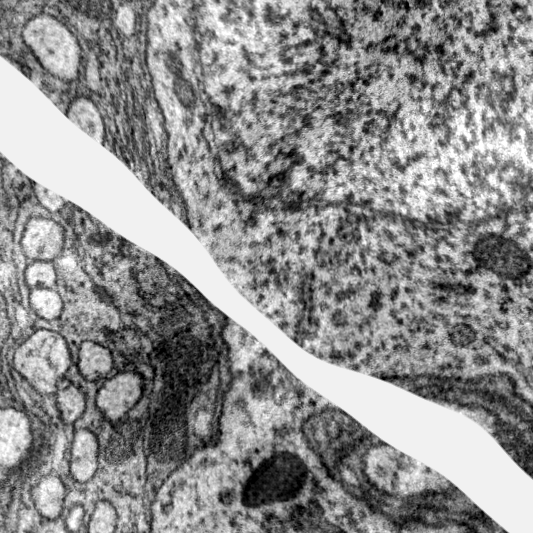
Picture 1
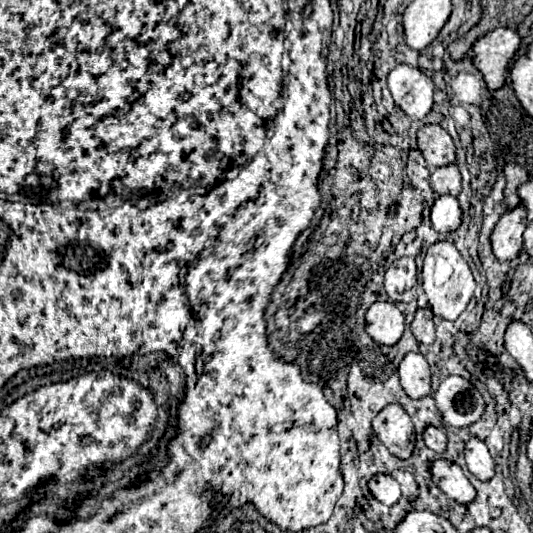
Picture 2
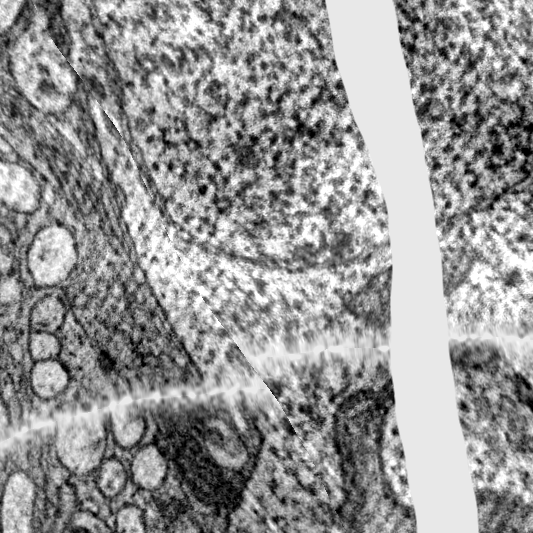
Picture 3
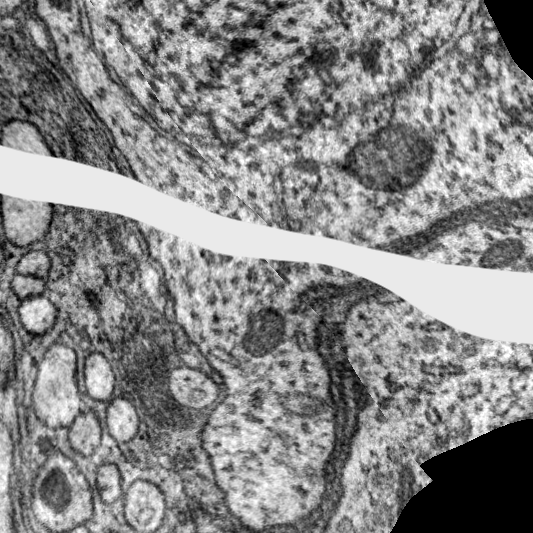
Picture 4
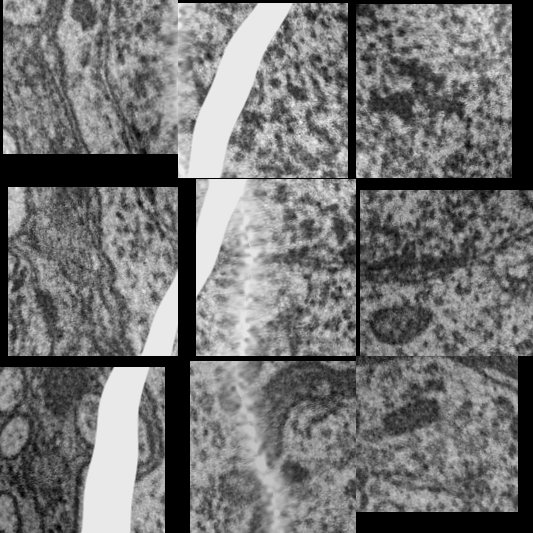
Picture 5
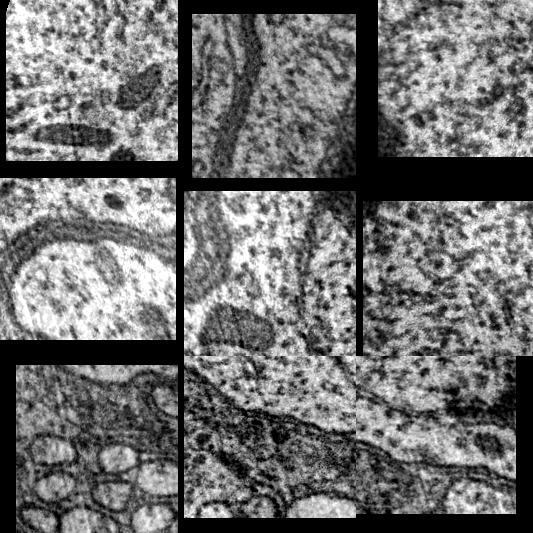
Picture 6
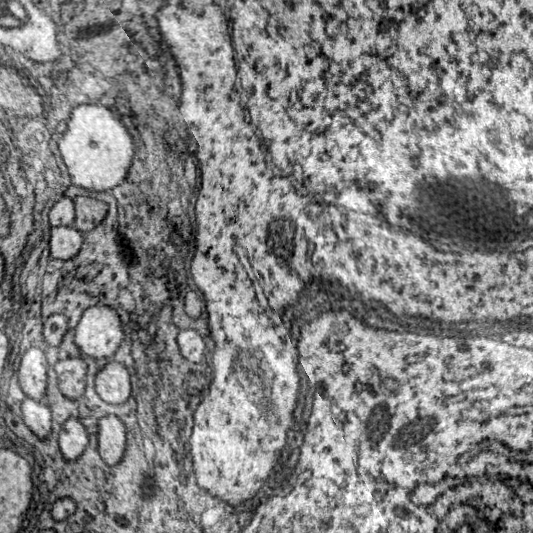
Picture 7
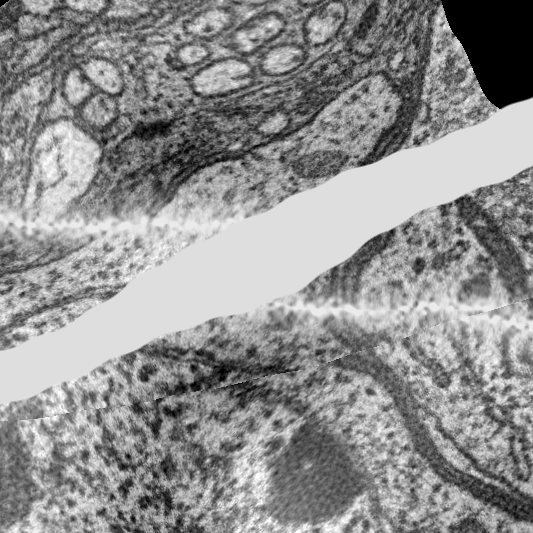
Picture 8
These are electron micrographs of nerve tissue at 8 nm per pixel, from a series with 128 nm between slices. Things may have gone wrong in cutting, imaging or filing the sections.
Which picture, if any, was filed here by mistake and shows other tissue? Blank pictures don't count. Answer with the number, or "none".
none

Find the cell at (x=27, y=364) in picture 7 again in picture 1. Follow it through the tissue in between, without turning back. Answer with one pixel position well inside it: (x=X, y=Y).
(x=50, y=497)

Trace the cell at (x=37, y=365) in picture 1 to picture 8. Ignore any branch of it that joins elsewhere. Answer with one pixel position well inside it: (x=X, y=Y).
(x=189, y=55)

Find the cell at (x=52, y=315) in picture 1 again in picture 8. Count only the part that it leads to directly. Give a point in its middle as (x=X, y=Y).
(x=104, y=76)

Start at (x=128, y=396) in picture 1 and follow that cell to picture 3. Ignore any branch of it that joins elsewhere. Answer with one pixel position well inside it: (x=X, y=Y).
(x=149, y=469)

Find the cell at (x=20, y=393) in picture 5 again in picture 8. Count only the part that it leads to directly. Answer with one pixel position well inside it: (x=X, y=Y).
(x=230, y=76)

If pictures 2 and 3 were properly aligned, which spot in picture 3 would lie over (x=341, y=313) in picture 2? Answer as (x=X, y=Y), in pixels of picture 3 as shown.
(x=201, y=443)

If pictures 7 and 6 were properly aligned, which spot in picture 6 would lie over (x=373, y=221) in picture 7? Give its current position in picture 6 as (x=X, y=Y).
(x=305, y=243)

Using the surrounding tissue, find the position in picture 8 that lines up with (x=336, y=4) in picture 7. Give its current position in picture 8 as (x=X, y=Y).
(x=84, y=502)

